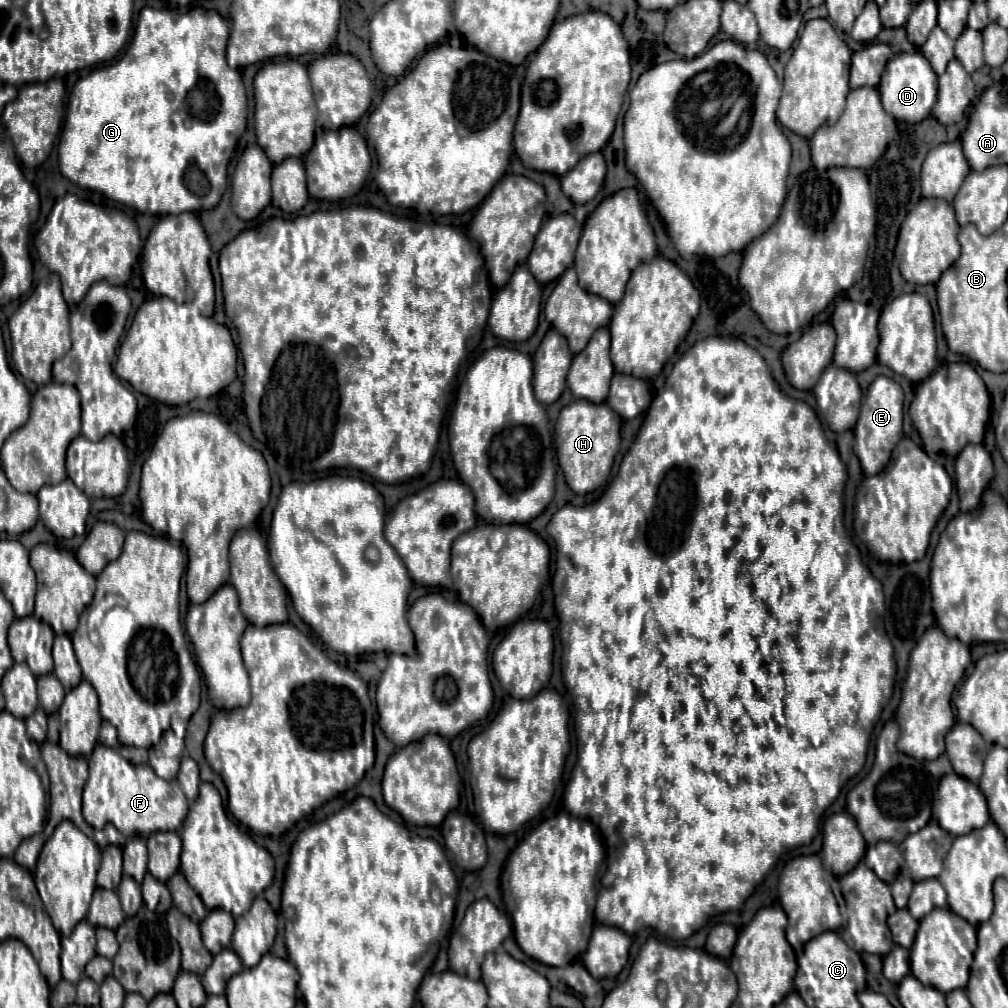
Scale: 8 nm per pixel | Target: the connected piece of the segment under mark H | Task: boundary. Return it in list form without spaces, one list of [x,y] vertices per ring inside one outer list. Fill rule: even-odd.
[[[575,400],[559,412],[555,424],[555,446],[557,446],[557,460],[567,486],[583,496],[601,488],[613,466],[613,458],[619,450],[619,428],[621,418],[607,406],[607,404],[593,404],[587,400]]]

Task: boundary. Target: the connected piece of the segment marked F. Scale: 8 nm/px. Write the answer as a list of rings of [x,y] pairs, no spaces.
[[[97,744],[93,754],[89,756],[89,780],[83,788],[83,818],[95,828],[95,830],[101,830],[107,822],[111,822],[121,834],[125,836],[139,836],[139,838],[147,838],[149,834],[153,832],[159,832],[159,830],[179,830],[181,824],[183,824],[183,818],[187,816],[187,810],[189,810],[189,802],[179,786],[177,780],[163,780],[159,778],[151,766],[135,766],[131,762],[127,762],[117,750],[109,748],[109,746],[103,746],[103,744]]]

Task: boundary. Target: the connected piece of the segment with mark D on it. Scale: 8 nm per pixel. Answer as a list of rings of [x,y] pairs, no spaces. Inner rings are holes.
[[[903,52],[893,56],[891,62],[887,62],[887,70],[883,72],[879,94],[883,108],[897,120],[903,122],[921,122],[931,114],[931,108],[937,102],[937,74],[931,70],[931,64],[923,58],[921,52]]]

